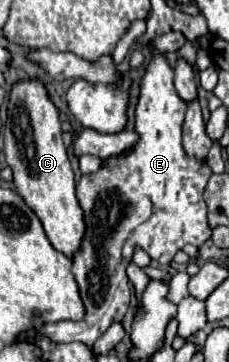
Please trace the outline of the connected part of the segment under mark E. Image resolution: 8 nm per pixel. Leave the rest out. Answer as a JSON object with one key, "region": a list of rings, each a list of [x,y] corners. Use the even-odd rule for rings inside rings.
{"region":[[[152,50],[152,60],[142,78],[140,98],[136,106],[136,132],[140,134],[140,140],[132,146],[132,152],[126,158],[112,156],[98,172],[92,174],[92,180],[88,180],[88,176],[82,176],[82,180],[78,182],[78,200],[84,210],[86,236],[82,242],[82,250],[74,256],[72,274],[80,288],[86,314],[80,322],[62,320],[54,324],[44,324],[40,334],[48,336],[52,342],[78,340],[88,346],[94,346],[94,342],[102,336],[102,332],[106,332],[110,324],[120,322],[124,318],[132,296],[128,288],[126,266],[132,260],[136,248],[146,250],[150,258],[158,260],[160,264],[170,264],[174,260],[174,254],[186,244],[202,246],[210,238],[212,230],[206,218],[206,202],[202,198],[202,192],[208,178],[212,176],[212,170],[206,162],[188,156],[182,148],[184,104],[186,102],[176,94],[174,88],[174,70],[160,52]]]}

